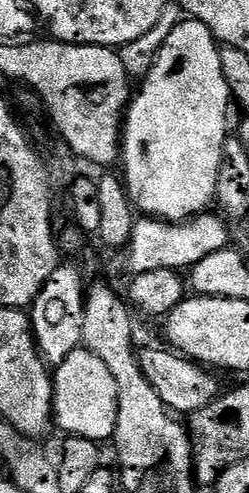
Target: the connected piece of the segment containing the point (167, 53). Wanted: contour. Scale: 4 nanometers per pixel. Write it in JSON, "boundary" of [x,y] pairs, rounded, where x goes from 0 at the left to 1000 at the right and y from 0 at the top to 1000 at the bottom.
{"boundary":[[[735,37],[631,101],[614,134],[570,156],[574,170],[530,193],[486,262],[486,365],[530,416],[578,440],[715,450],[827,432],[867,404],[892,300],[920,276],[912,217],[932,217],[928,185],[888,150],[863,71],[799,41]]]}

